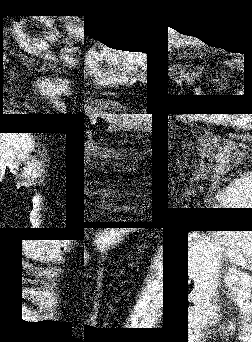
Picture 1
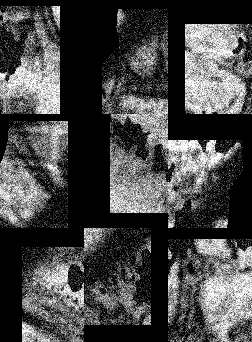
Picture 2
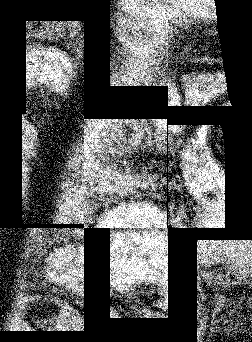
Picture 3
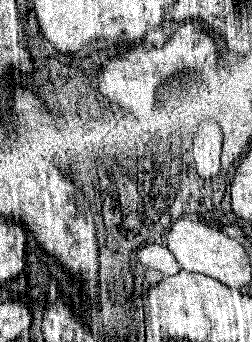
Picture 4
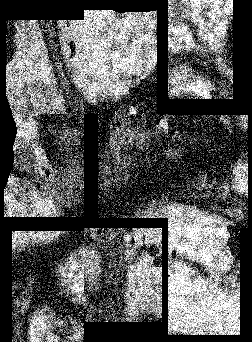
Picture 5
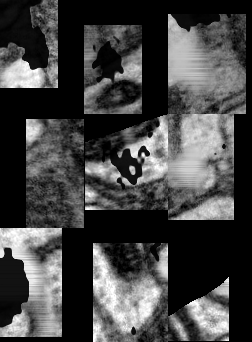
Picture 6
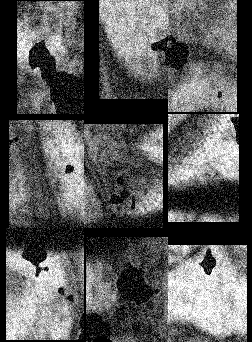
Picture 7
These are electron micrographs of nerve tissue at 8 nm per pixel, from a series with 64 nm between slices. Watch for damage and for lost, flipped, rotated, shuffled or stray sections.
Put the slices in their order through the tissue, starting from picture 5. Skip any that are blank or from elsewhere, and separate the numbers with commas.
5, 4, 7, 2, 1, 3, 6

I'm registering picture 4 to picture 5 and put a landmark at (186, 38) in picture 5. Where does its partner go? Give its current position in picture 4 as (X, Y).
(183, 9)

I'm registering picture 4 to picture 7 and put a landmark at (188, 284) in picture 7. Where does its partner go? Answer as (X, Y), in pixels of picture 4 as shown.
(172, 298)

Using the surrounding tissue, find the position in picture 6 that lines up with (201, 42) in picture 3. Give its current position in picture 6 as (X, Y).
(123, 248)

